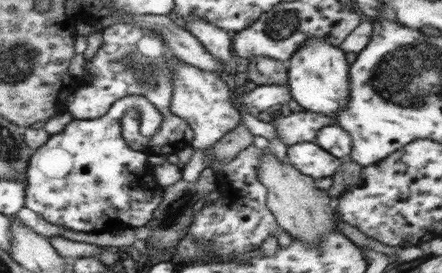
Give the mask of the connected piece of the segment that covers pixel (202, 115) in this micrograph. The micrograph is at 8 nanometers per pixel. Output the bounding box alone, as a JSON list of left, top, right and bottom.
[171,61,241,149]

